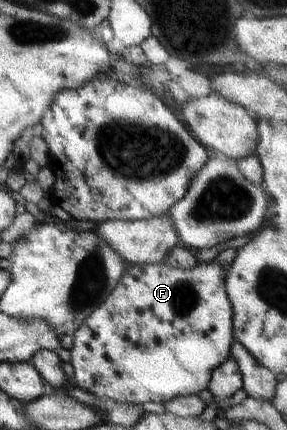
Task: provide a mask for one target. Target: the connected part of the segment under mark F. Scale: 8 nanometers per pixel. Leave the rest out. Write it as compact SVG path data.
M214 259L205 264L198 263L193 269L180 270L165 264L127 264L124 274L121 276L117 287L85 318L83 325L72 335L74 339L73 347L70 349L71 360L67 366L70 370L70 377L74 378L77 386L81 389L94 393L97 397L112 399L116 402L126 404L141 405L147 401L163 403L179 396L192 396L203 391L207 387L212 373L227 361L230 356L230 347L233 343L233 308L229 303L225 291L225 275L220 264Z

